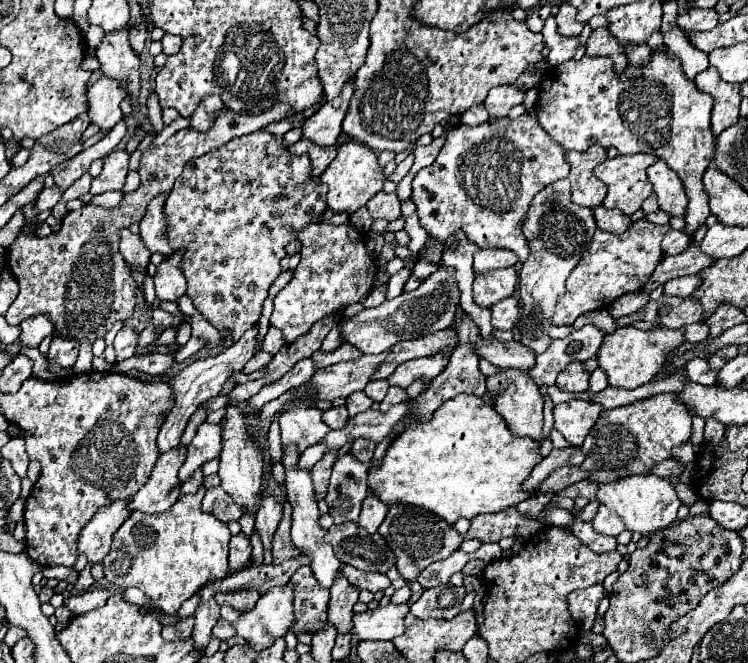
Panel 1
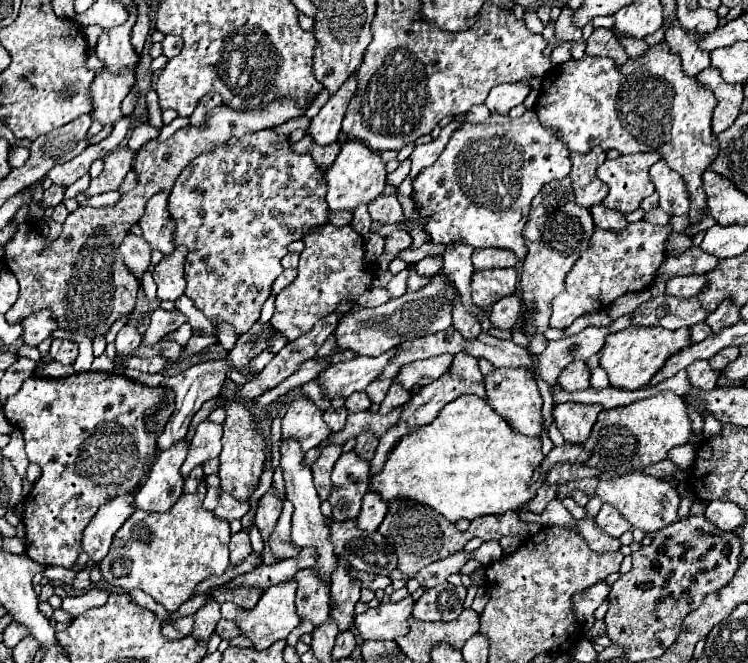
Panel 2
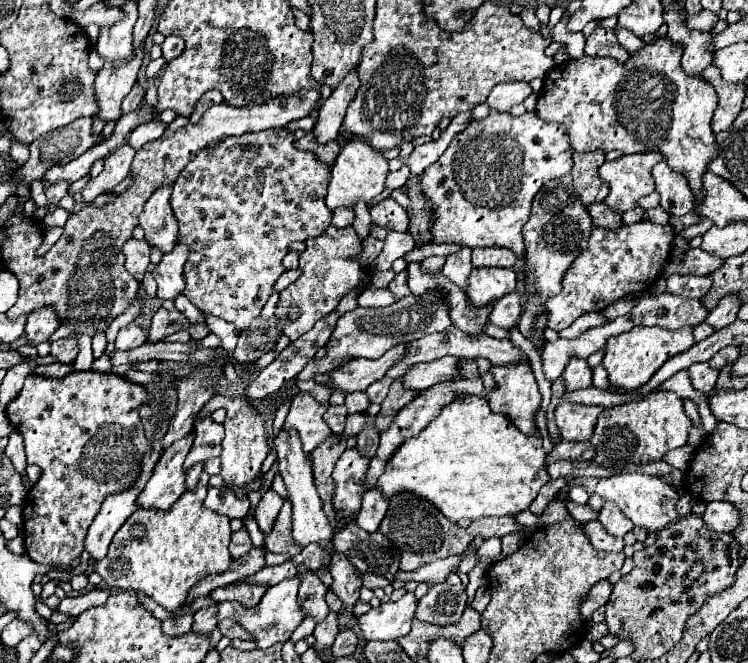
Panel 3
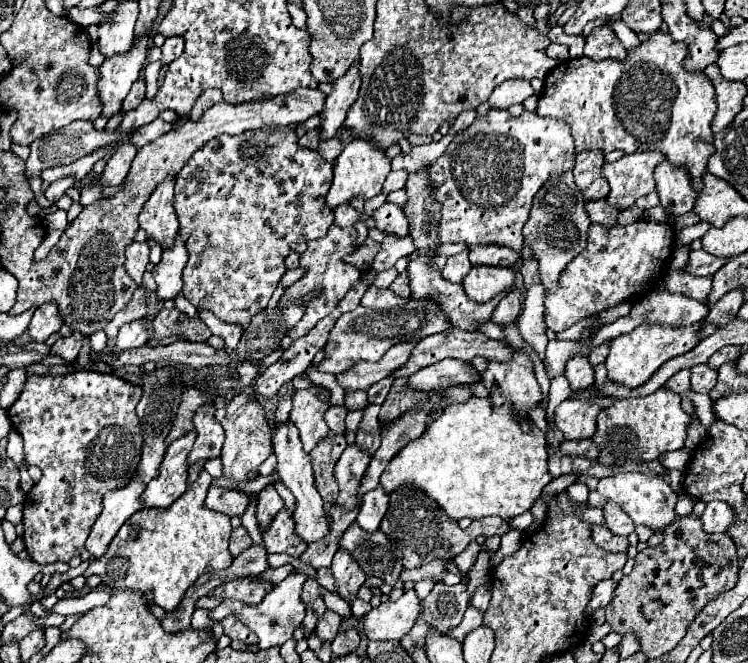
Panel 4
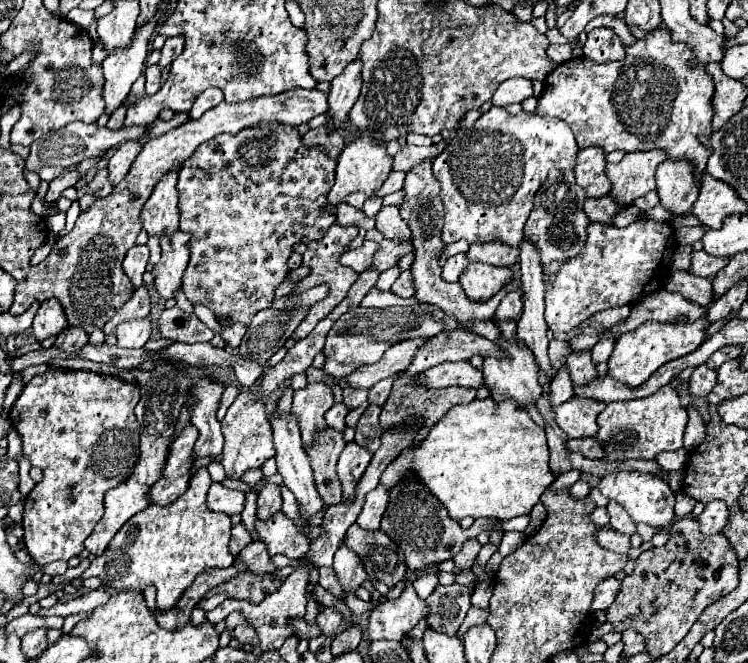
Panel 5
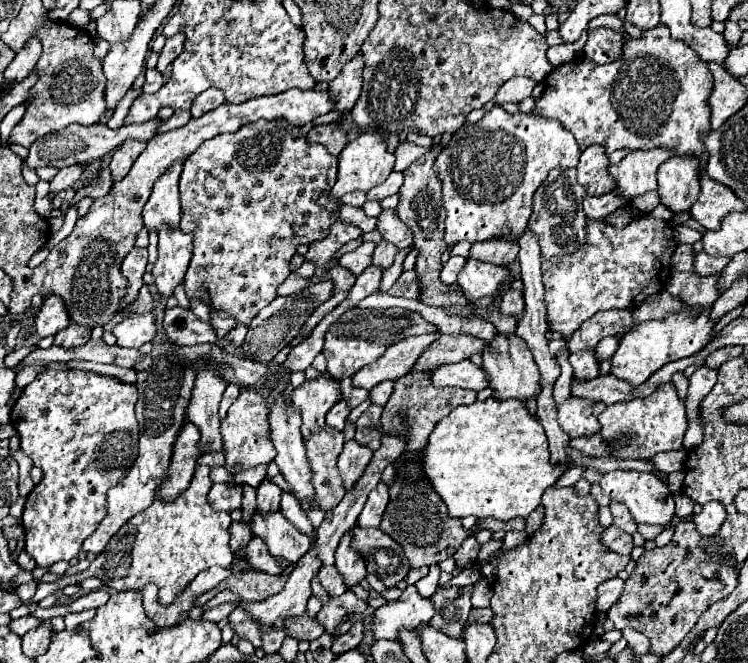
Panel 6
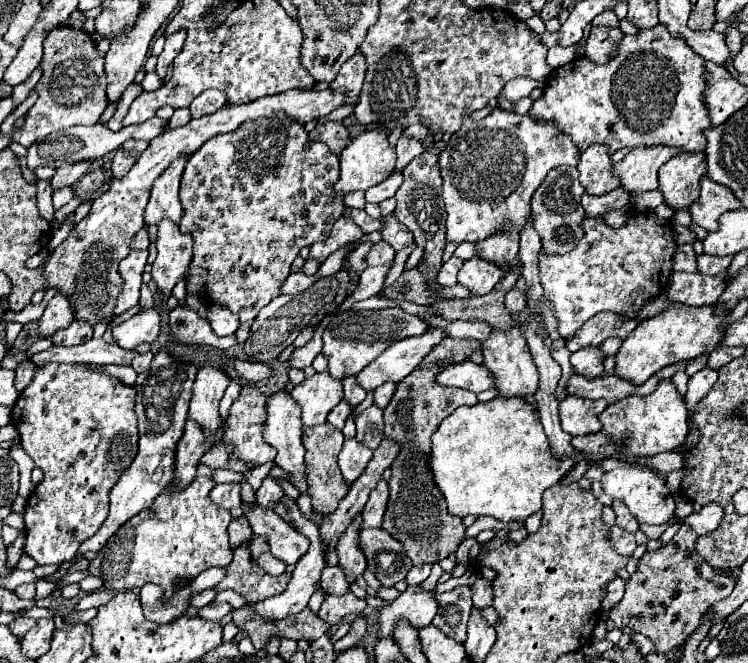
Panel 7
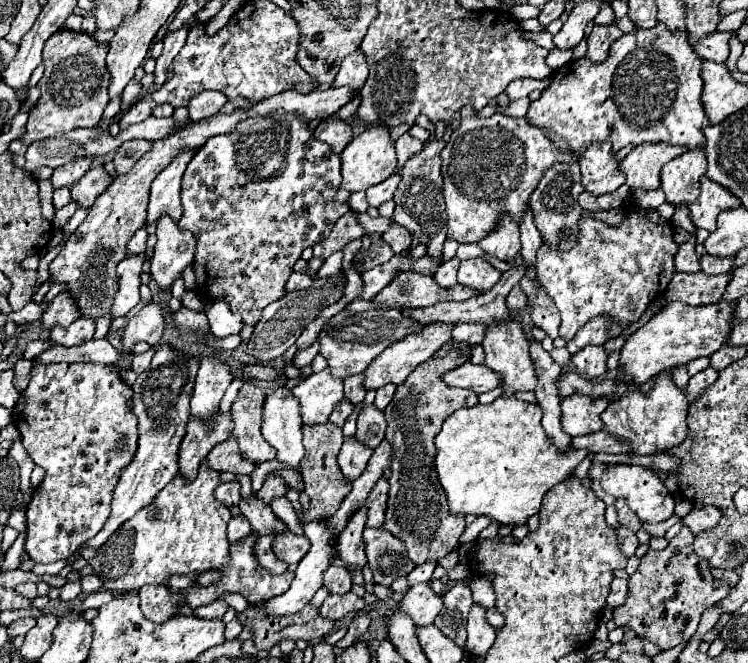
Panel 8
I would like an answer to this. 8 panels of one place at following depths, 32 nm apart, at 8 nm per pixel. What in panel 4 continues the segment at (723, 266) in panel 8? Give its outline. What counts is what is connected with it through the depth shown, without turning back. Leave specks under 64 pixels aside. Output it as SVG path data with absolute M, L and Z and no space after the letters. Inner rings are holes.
M690 250L686 266L680 268L680 270L688 272L688 274L694 274L694 276L712 276L724 264L726 264L724 258L712 256L708 252L704 252L704 250Z

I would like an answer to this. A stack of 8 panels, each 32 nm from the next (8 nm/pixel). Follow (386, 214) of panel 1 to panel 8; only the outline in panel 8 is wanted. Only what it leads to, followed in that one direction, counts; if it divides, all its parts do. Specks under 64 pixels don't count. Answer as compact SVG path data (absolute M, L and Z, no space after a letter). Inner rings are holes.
M392 220L392 222L390 222L390 228L382 234L382 240L388 242L390 248L392 248L396 254L400 254L402 250L410 248L410 244L412 244L412 234L410 234L406 228L402 228L400 224L396 224L396 222Z

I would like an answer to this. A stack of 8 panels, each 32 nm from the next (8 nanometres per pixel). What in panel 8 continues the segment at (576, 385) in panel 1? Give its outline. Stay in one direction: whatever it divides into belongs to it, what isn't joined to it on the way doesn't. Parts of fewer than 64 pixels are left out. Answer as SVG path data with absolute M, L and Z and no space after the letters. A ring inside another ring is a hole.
M586 346L580 352L576 352L570 362L576 366L576 370L586 378L600 378L606 372L606 358L602 346Z

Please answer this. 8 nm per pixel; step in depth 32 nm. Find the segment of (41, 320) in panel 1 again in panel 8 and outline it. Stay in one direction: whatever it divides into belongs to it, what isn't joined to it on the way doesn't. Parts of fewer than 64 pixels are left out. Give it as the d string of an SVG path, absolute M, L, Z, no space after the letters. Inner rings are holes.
M60 292L42 314L42 330L48 334L54 326L68 328L68 324L72 324L76 318L76 304L72 304L68 292Z

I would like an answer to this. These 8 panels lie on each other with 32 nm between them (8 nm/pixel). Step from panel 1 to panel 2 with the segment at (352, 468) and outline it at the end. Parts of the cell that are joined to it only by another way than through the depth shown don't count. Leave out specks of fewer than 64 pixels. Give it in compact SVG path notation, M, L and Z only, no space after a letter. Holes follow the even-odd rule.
M344 452L338 458L332 470L332 492L328 496L334 522L358 518L362 498L368 492L368 474L370 464L354 452Z

